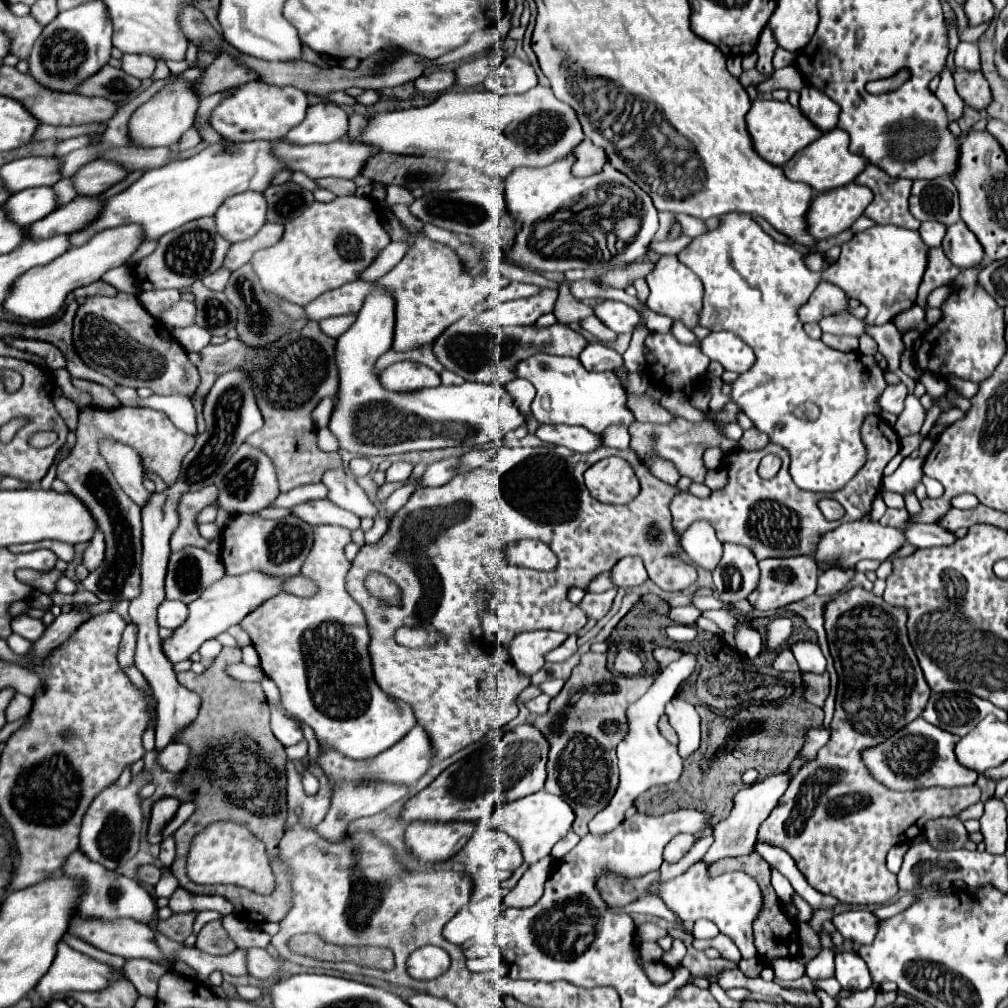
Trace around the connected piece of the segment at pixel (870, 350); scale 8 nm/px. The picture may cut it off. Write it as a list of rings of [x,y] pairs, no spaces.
[[[870,335],[860,337],[860,353],[862,355],[876,355],[878,353],[878,345]]]

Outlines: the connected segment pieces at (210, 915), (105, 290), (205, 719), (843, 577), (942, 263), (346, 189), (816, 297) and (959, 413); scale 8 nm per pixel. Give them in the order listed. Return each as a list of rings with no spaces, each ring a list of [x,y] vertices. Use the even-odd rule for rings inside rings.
[[[200,911],[200,913],[196,915],[196,921],[194,921],[194,933],[198,933],[206,923],[216,921],[216,919],[222,919],[222,915],[216,913],[216,911]]]
[[[96,281],[96,283],[92,283],[92,285],[86,285],[86,287],[76,289],[76,291],[74,291],[74,297],[76,297],[76,299],[80,299],[80,297],[92,297],[92,295],[114,297],[116,293],[118,293],[118,291],[116,291],[112,285],[108,285],[108,283],[104,283],[104,281]]]
[[[224,647],[222,653],[214,659],[214,663],[202,675],[196,675],[194,671],[178,673],[180,685],[196,691],[202,697],[202,707],[200,707],[198,719],[190,727],[186,727],[178,737],[180,743],[186,743],[192,749],[190,765],[184,771],[184,781],[188,785],[192,785],[194,801],[198,803],[198,809],[174,833],[174,837],[176,837],[176,859],[170,867],[170,871],[180,881],[180,887],[184,887],[190,893],[224,895],[234,905],[236,915],[240,915],[240,919],[244,919],[246,923],[282,921],[286,917],[286,913],[292,909],[292,877],[290,877],[288,867],[284,867],[282,861],[278,859],[278,843],[284,835],[284,825],[286,825],[286,753],[284,753],[284,745],[270,731],[270,709],[268,709],[268,703],[266,703],[266,697],[262,693],[260,683],[242,683],[242,681],[236,681],[236,679],[232,679],[224,673],[224,667],[228,663],[240,663],[240,661],[242,661],[242,651],[238,647]],[[216,821],[234,821],[238,825],[246,825],[256,837],[260,837],[266,843],[268,855],[270,855],[270,861],[272,861],[272,869],[274,869],[274,875],[276,875],[276,891],[272,895],[264,897],[264,895],[256,895],[248,889],[232,887],[232,885],[214,885],[214,887],[212,885],[196,885],[188,879],[186,857],[188,857],[190,841],[194,839],[194,835],[198,835],[200,831],[204,831],[208,825],[212,825]]]
[[[834,568],[833,572],[825,572],[818,578],[818,585],[815,593],[817,595],[833,596],[838,592],[844,591],[846,583],[848,583],[856,574],[856,569],[842,570]]]
[[[930,249],[930,259],[928,259],[928,269],[924,273],[924,279],[920,283],[918,289],[918,305],[924,307],[926,297],[930,295],[930,291],[934,291],[936,287],[946,285],[948,281],[952,281],[956,275],[960,273],[960,269],[952,267],[952,263],[948,263],[948,257],[944,255],[942,249]]]
[[[324,177],[318,179],[318,187],[324,187],[328,191],[332,191],[334,195],[352,195],[356,191],[354,181],[348,179],[336,179],[336,177]]]
[[[820,281],[820,285],[810,295],[810,299],[798,309],[798,317],[802,323],[818,323],[822,317],[834,315],[836,311],[844,311],[846,305],[848,299],[844,291],[840,291],[832,283]]]
[[[952,408],[947,412],[941,412],[934,425],[946,425],[946,423],[952,424],[955,421],[963,418],[964,415],[965,415],[964,411],[958,408]]]

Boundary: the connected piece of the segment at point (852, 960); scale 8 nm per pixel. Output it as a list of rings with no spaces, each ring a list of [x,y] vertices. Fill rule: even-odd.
[[[840,953],[840,955],[836,955],[834,977],[842,985],[842,989],[862,991],[862,989],[872,987],[872,977],[868,973],[868,967],[856,953]]]

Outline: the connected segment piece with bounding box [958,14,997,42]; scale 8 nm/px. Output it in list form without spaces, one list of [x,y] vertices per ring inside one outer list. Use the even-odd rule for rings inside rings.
[[[995,14],[995,16],[977,26],[977,27],[967,27],[965,29],[960,29],[960,31],[958,31],[958,36],[959,36],[959,39],[961,41],[967,41],[967,42],[976,42],[980,39],[980,37],[984,34],[984,32],[988,29],[988,27],[990,26],[990,24],[997,18],[997,14]]]

